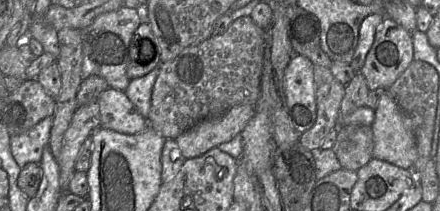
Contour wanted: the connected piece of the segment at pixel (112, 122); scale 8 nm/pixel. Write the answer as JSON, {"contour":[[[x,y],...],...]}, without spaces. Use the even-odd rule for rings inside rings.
{"contour":[[[108,87],[100,94],[98,103],[101,128],[133,135],[149,127],[148,120],[139,113],[122,90]]]}

